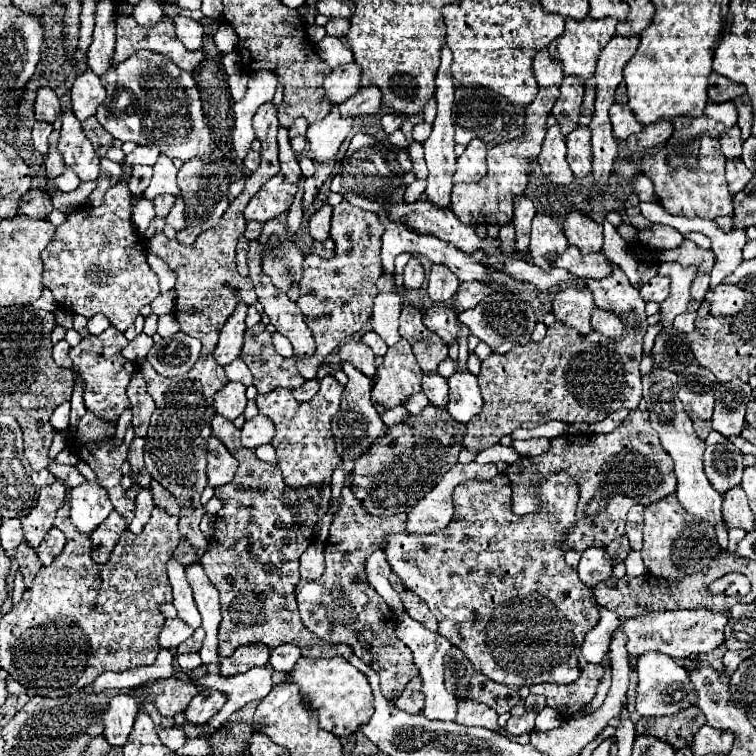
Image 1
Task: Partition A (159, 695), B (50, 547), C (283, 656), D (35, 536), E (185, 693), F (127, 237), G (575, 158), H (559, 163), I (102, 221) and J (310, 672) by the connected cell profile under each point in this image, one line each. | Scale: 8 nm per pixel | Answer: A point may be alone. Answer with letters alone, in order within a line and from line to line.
A E
B
C
D
F I
G
H
J

